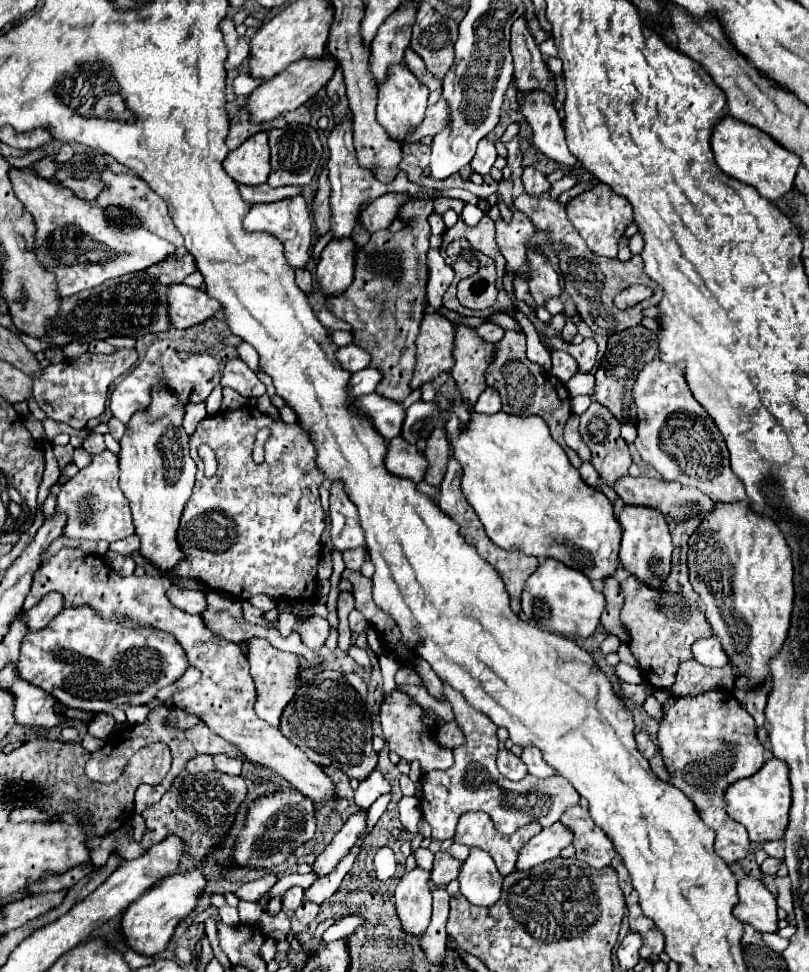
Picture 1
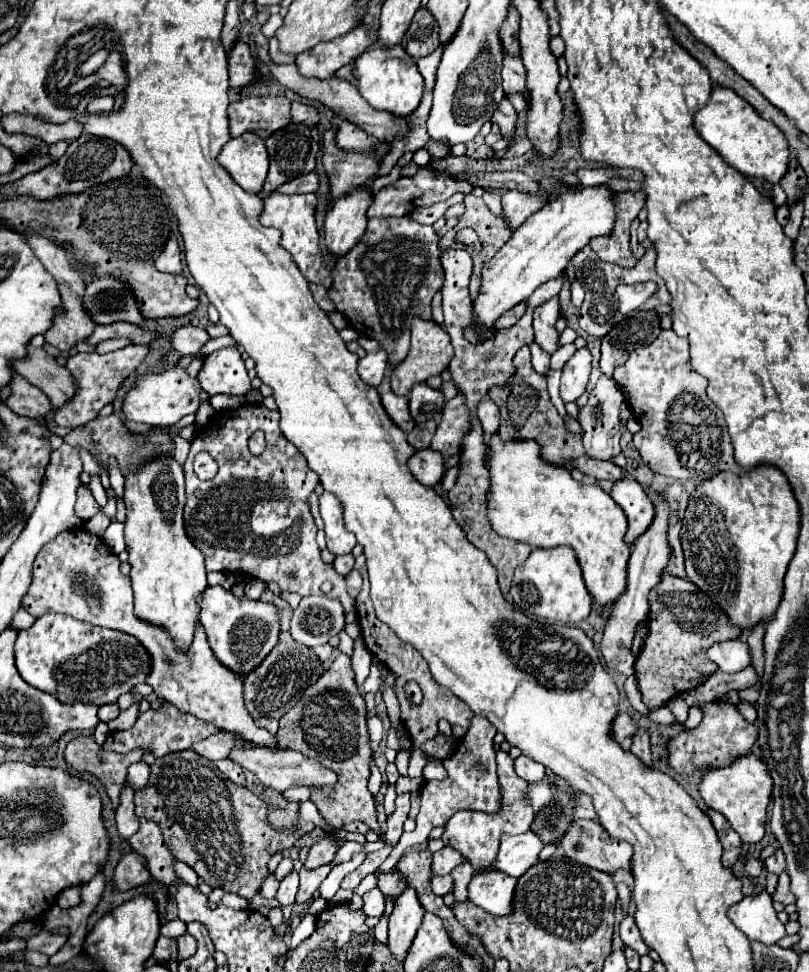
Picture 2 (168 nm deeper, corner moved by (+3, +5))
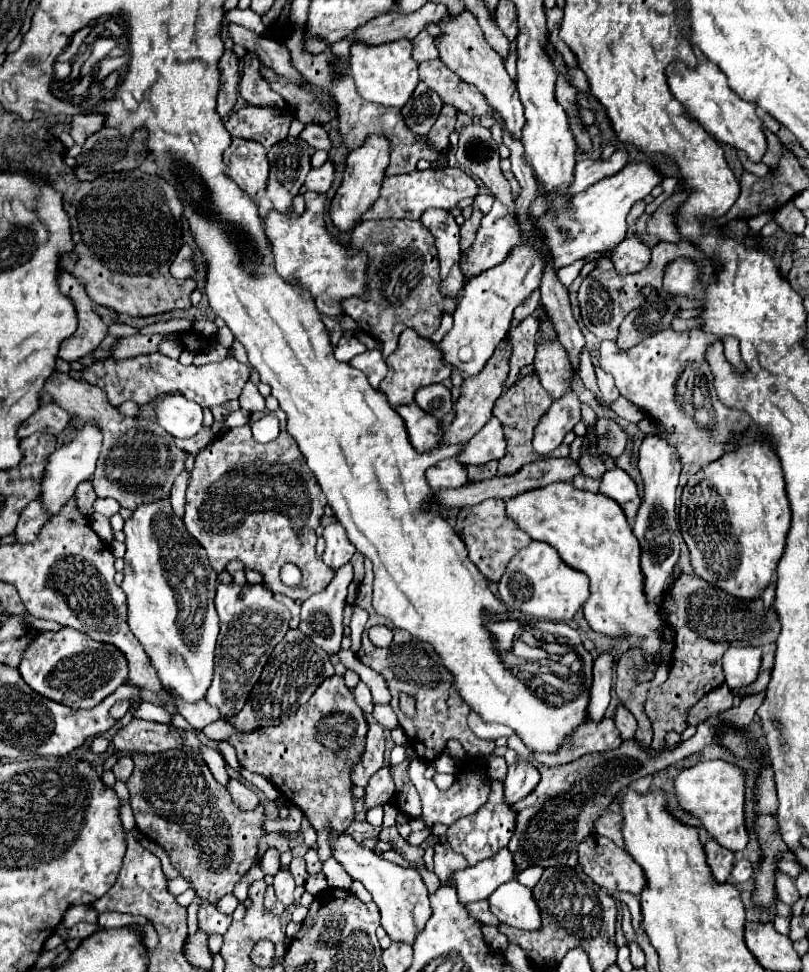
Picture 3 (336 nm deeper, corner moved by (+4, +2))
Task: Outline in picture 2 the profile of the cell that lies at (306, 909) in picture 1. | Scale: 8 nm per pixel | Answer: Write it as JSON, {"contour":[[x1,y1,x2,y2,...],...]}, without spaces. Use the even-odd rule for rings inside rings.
{"contour":[[305,866,299,870,299,892,297,892,297,904,309,902,313,898,313,892,319,888,319,884,325,880,325,876,331,872,331,866,321,866,315,870,307,870]]}

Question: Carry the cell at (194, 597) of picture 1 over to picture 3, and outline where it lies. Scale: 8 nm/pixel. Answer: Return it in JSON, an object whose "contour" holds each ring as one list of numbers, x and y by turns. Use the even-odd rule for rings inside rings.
{"contour":[[224,585,216,589,216,611,220,615,220,635,214,655,214,677,206,699,222,709,222,717,234,715,246,703,246,697,258,681,270,653,288,631,290,611,274,601,266,585]]}

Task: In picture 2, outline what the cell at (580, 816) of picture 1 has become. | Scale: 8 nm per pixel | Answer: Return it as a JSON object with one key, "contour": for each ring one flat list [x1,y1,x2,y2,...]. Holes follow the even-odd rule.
{"contour":[[575,820,561,846,567,858,599,872,615,874,617,870,631,870,633,848,623,840,611,838,599,822]]}

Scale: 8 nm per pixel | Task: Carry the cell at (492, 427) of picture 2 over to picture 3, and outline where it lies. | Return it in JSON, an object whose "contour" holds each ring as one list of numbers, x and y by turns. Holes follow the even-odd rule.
{"contour":[[492,417,478,433,470,439,470,445,458,457,460,463,466,465,484,465,492,459,502,459,506,453,506,441,502,433,502,425,496,417]]}

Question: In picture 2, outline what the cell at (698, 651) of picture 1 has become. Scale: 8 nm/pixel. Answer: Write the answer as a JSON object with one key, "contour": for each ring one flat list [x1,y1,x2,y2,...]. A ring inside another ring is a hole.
{"contour":[[727,640,713,644,707,650,707,654,723,672,739,672,751,664,751,650,741,640]]}

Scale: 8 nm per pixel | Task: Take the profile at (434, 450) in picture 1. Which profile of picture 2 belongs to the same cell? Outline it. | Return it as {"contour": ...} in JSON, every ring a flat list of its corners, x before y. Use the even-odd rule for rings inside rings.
{"contour":[[457,394,443,408,441,424,437,426,437,432,431,442,431,448,445,456,445,468,451,468,459,462,461,442,467,430,471,430,471,410,467,408,465,398]]}

